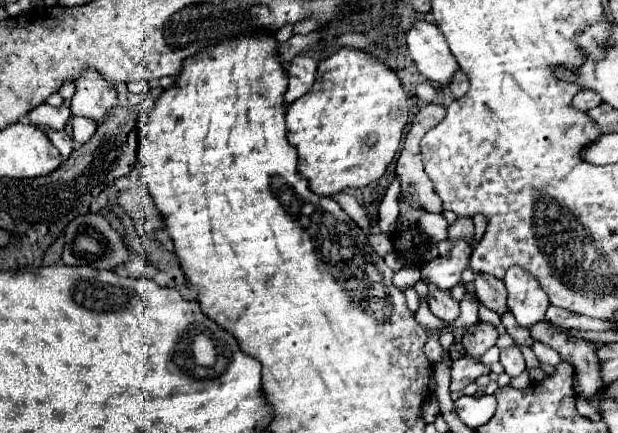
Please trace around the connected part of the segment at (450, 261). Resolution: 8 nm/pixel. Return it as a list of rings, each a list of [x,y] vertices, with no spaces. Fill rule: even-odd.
[[[456,240],[446,256],[438,256],[422,266],[422,280],[426,284],[436,284],[442,290],[450,290],[460,282],[460,274],[466,270],[472,250],[472,242]]]

